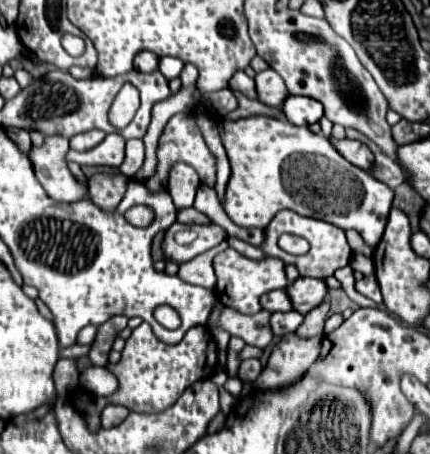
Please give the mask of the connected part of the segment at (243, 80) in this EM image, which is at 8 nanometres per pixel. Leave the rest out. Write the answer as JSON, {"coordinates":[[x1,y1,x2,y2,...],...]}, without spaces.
{"coordinates":[[236,72,230,80,230,84,238,84,238,92,250,96,250,98,256,98,256,90,254,90,254,80,250,76,246,76,244,72]]}

